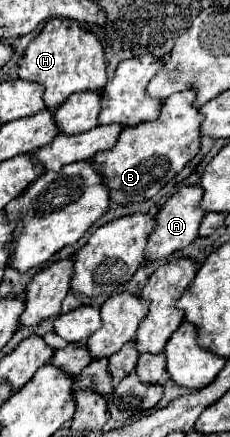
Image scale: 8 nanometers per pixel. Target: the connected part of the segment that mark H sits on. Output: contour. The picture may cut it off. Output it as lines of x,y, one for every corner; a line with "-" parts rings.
52,19
44,25
40,35
30,41
28,49
24,51
22,63
18,67
18,77
24,81
34,81
44,87
44,103
48,111
54,111
62,105
72,93
78,91
100,91
108,77
106,77
106,61
104,49
96,35
84,31
74,21

